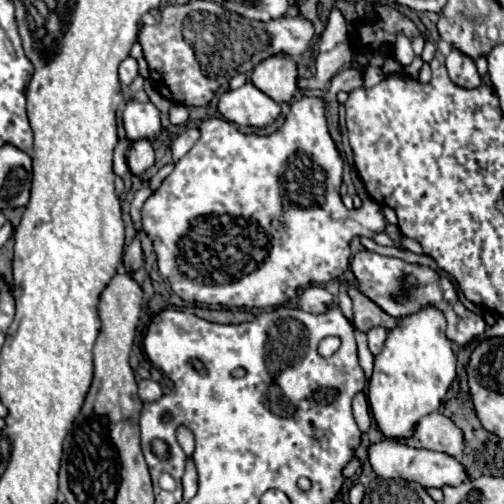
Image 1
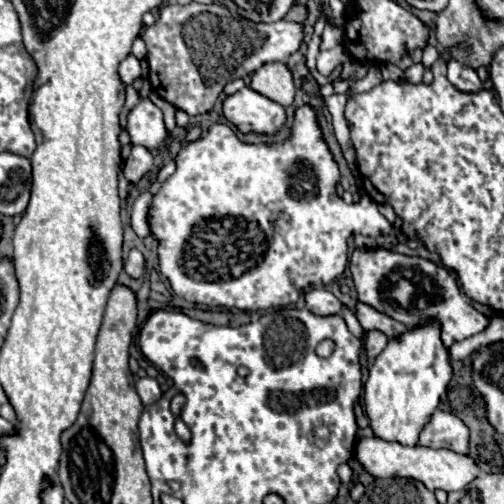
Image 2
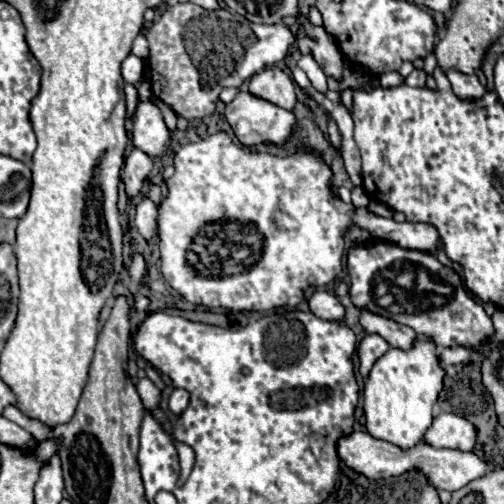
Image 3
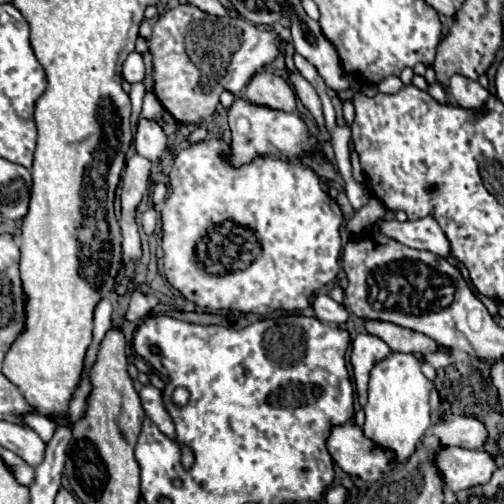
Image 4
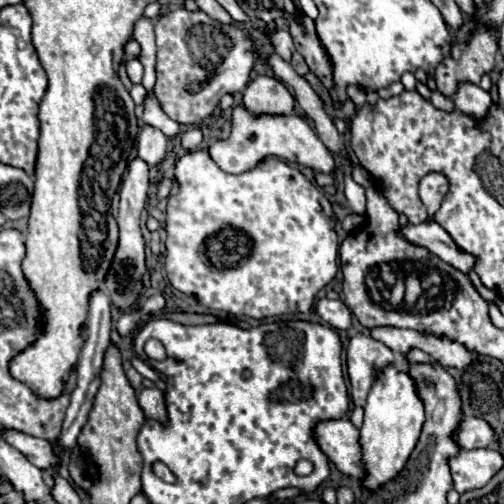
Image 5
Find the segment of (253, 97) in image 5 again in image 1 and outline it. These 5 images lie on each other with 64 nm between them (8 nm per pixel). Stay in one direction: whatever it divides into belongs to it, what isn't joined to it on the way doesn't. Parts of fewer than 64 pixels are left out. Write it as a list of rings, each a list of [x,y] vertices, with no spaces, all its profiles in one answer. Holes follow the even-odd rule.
[[[276,54],[262,60],[252,72],[252,84],[276,102],[290,102],[296,92],[298,64],[286,54]]]

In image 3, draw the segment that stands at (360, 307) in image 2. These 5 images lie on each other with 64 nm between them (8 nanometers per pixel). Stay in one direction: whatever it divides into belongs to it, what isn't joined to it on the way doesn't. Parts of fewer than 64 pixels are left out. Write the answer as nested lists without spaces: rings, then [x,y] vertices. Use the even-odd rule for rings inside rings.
[[[360,310],[360,324],[366,332],[374,332],[374,334],[380,334],[390,346],[396,346],[396,348],[410,348],[412,346],[412,340],[416,338],[416,332],[408,326],[402,326],[402,324],[396,324],[394,320],[388,320],[388,318],[382,318],[382,316],[376,316],[374,312],[368,312],[368,310]]]

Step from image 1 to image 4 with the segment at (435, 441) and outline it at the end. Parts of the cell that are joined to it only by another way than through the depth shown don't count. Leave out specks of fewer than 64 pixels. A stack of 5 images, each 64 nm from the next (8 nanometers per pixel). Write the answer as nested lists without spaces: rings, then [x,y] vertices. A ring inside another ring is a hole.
[[[456,414],[442,416],[430,428],[430,432],[444,446],[460,446],[460,448],[468,448],[468,450],[480,448],[486,440],[486,430],[478,420],[468,418],[468,416],[456,416]]]

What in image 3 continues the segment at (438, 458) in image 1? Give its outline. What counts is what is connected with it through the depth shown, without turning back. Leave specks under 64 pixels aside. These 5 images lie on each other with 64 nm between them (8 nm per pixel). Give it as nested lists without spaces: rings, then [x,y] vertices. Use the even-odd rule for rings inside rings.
[[[354,430],[350,436],[344,436],[338,442],[338,454],[342,458],[342,462],[346,466],[350,466],[352,470],[364,474],[370,480],[380,480],[380,478],[390,478],[390,476],[400,476],[404,472],[410,470],[418,470],[426,476],[428,484],[432,484],[434,488],[444,488],[448,492],[460,490],[464,488],[468,482],[484,476],[488,472],[488,466],[472,452],[460,452],[460,450],[448,450],[448,448],[432,448],[424,442],[416,444],[414,448],[398,448],[396,444],[378,440],[366,432],[358,432]]]

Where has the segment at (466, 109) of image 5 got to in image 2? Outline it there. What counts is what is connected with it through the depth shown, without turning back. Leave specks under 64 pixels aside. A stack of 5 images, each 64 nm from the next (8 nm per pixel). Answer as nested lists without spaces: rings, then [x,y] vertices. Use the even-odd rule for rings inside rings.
[[[456,58],[448,60],[448,80],[462,92],[478,92],[482,88],[476,70],[458,62]]]

